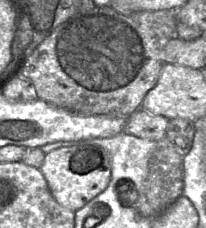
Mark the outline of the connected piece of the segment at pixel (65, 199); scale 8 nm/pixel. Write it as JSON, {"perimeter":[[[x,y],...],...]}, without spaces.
{"perimeter":[[[75,144],[47,153],[40,171],[55,200],[64,208],[75,212],[107,188],[111,178],[111,161],[101,147]]]}

